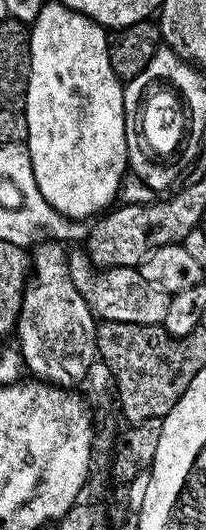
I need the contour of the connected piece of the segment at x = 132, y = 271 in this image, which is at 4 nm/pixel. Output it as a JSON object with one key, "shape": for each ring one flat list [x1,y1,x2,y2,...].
{"shape":[[71,249,68,254,72,284,84,296,95,319,104,322,127,322,137,326,161,326,164,316,168,316,168,304,172,295,164,292,164,288,156,288,156,284,148,284,144,276,140,276,137,268,132,266,109,266,106,270,98,270,90,262,90,257,81,249]]}

